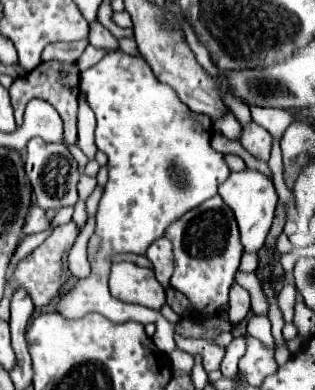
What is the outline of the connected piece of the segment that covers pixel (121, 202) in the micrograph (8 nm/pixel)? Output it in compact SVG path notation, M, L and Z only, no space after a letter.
M120 50L108 52L96 66L82 72L80 82L80 88L86 92L88 104L96 114L96 146L108 156L110 176L96 214L94 234L100 238L100 246L92 258L88 256L92 272L88 278L78 278L70 290L58 296L56 312L66 318L100 312L118 324L128 320L156 324L156 348L172 352L176 348L172 322L159 311L124 304L110 294L110 258L114 254L144 256L148 246L164 236L172 222L218 194L218 184L228 178L230 168L224 162L224 154L210 146L212 120L188 110L172 88L156 80L144 58Z

